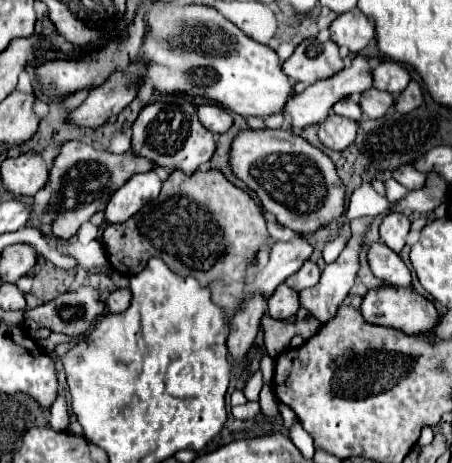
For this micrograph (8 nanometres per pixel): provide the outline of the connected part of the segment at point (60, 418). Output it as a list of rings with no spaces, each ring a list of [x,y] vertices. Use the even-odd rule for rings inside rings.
[[[58,396],[52,410],[50,410],[50,426],[58,432],[68,430],[68,408],[66,408],[64,396]]]

